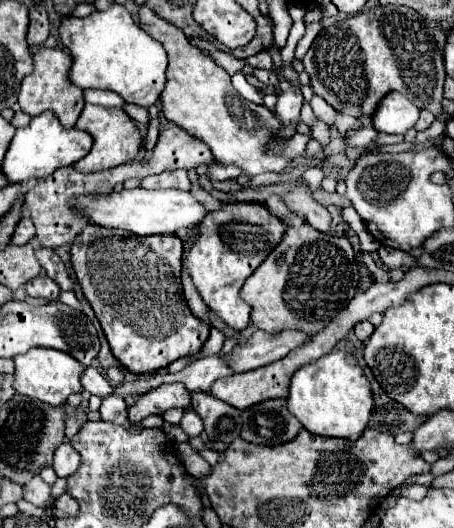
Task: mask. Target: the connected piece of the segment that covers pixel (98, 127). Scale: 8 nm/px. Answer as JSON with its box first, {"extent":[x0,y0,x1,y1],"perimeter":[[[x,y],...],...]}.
{"extent":[74,104,142,172],"perimeter":[[[86,104],[76,122],[76,128],[88,132],[94,138],[92,150],[74,164],[74,168],[80,172],[96,172],[96,170],[106,170],[106,168],[114,168],[124,162],[130,162],[136,158],[142,144],[142,138],[134,120],[122,108],[102,108],[102,106]]]}

